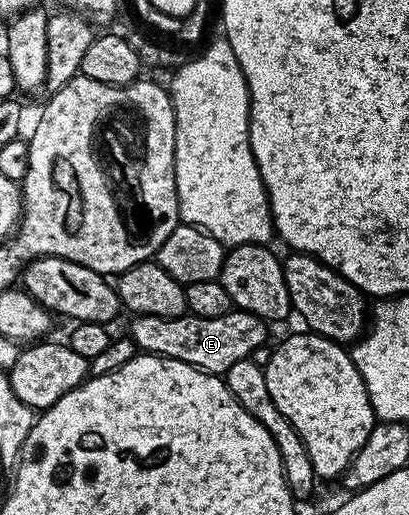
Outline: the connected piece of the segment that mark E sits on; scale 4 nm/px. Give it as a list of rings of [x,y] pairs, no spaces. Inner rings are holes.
[[[233,308],[225,316],[216,316],[214,320],[184,316],[181,318],[162,318],[161,316],[132,317],[129,337],[140,351],[158,354],[161,358],[181,360],[185,364],[204,370],[207,374],[226,375],[237,360],[250,358],[253,348],[268,341],[268,323],[251,314],[248,310]]]

